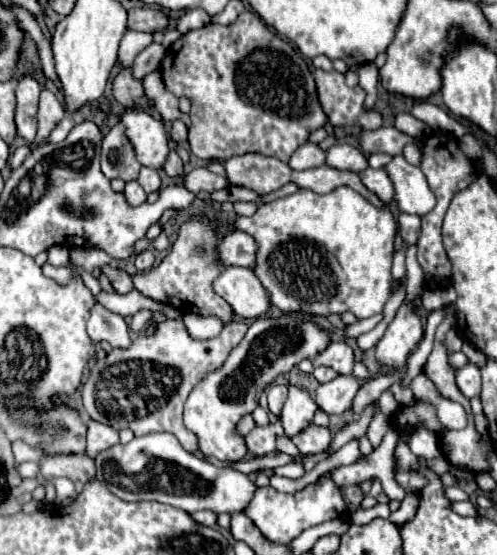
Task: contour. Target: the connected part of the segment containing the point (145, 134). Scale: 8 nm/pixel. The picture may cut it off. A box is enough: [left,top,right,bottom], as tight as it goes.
[119,109,169,169]

